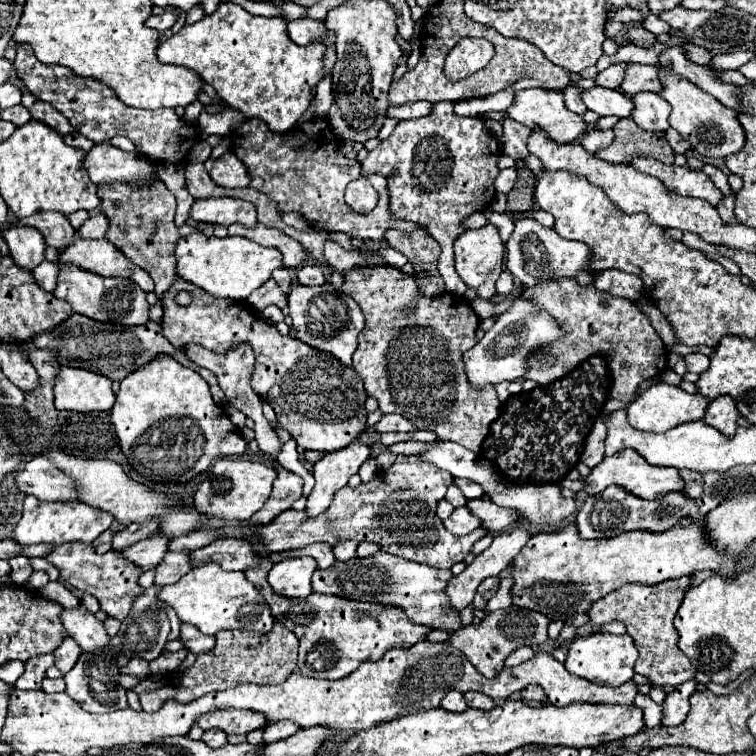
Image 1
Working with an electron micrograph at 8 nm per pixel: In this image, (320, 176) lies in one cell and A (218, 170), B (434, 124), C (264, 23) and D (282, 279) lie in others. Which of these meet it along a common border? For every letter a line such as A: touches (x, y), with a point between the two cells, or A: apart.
A: touches (243, 165)
B: touches (389, 200)
C: touches (270, 128)
D: apart

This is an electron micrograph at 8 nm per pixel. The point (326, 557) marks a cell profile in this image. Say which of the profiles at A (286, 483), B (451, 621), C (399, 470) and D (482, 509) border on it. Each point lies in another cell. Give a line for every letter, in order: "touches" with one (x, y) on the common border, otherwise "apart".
A: apart
B: touches (328, 567)
C: touches (302, 547)
D: apart

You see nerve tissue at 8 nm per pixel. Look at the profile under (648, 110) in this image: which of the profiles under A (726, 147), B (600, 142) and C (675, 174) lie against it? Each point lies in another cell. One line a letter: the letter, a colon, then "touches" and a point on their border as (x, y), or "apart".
A: touches (668, 104)
B: apart
C: apart

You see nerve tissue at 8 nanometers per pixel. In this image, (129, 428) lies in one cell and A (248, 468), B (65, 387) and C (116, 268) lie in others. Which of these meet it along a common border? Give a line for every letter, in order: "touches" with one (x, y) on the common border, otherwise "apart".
A: touches (223, 457)
B: touches (113, 404)
C: apart

